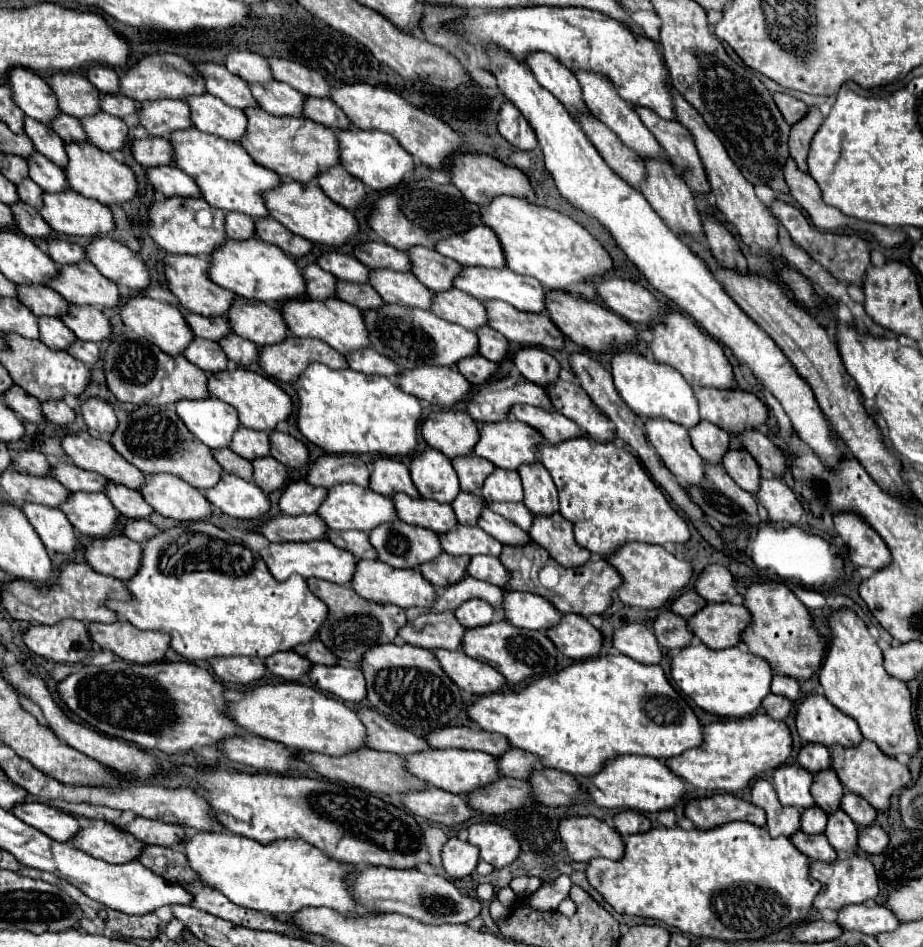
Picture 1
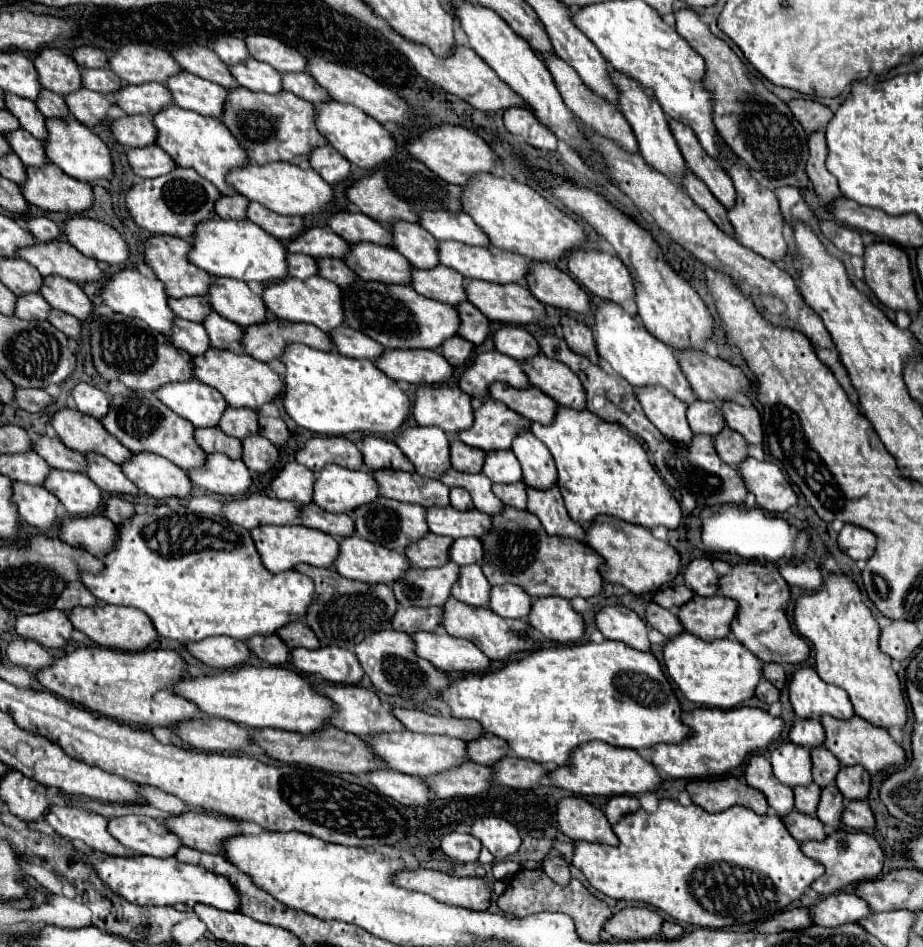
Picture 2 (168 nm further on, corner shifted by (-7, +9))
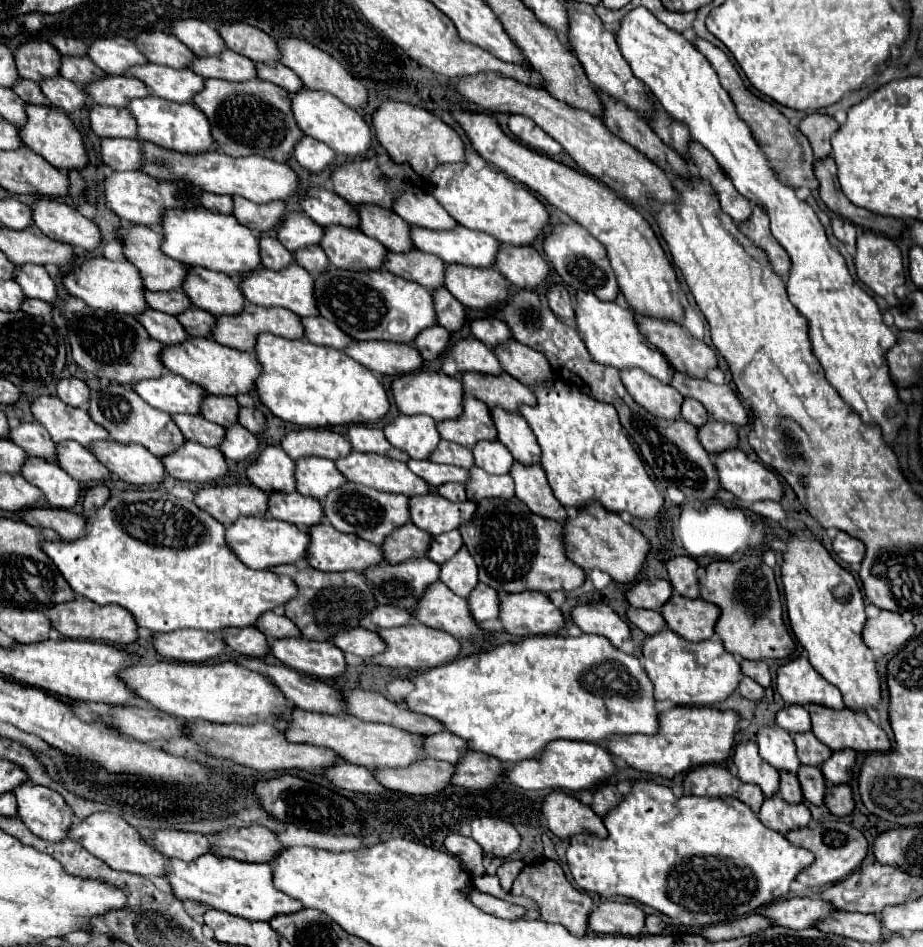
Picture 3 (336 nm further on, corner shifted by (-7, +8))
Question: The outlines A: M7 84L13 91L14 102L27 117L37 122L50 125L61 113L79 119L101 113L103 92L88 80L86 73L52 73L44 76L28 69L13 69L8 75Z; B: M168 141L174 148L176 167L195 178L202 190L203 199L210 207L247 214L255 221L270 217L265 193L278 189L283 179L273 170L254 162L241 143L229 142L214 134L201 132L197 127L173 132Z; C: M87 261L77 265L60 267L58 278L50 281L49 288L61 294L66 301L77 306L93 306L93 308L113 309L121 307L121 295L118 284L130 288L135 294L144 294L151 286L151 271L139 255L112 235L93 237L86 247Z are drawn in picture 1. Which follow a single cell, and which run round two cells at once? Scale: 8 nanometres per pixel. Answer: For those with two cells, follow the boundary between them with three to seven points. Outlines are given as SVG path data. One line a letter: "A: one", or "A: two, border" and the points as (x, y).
A: two, border (46, 76), (47, 84), (56, 96), (61, 112)
B: one
C: two, border (87, 261), (89, 260), (107, 278), (117, 284)

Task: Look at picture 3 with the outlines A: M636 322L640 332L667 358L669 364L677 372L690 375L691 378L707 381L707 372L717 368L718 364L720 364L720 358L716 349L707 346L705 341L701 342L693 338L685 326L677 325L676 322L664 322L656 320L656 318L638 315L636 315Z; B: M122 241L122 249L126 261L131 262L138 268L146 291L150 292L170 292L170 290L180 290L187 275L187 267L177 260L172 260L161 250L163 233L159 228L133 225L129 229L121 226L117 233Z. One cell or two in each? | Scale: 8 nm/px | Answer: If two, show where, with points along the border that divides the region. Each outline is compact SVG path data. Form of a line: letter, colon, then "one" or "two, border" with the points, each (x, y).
A: one
B: one

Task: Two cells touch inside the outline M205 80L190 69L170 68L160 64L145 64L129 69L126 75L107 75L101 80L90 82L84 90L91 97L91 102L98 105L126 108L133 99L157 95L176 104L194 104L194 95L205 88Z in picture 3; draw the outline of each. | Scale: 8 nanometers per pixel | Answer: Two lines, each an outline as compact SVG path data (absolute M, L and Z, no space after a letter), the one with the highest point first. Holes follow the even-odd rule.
M149 63L129 69L127 74L144 82L150 95L160 96L176 104L194 104L194 95L205 88L206 78L190 69Z
M128 74L121 76L107 75L101 80L90 82L90 84L84 86L84 90L88 92L88 95L90 95L91 102L98 105L112 106L116 108L126 108L133 99L150 96L149 88L147 88L145 83L139 80L139 78L132 77Z

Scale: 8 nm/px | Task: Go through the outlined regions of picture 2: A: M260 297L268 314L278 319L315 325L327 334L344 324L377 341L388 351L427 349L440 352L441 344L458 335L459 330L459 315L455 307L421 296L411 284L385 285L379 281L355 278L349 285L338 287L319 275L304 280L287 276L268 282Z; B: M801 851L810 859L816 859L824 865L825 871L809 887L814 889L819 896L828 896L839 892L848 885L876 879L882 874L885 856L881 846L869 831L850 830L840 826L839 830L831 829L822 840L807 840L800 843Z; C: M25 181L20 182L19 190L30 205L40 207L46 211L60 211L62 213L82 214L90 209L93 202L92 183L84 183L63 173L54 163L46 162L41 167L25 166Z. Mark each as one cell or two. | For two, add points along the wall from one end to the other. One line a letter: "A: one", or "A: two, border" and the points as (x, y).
A: two, border (340, 287), (341, 305), (342, 323)
B: one
C: one

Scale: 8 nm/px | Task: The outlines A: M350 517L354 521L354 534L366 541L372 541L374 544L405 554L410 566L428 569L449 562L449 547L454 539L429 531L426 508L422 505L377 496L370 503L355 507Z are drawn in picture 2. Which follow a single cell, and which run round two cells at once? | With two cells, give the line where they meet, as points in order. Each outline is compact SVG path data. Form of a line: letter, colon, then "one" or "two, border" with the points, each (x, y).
A: two, border (429, 532), (410, 543), (404, 549), (404, 553)

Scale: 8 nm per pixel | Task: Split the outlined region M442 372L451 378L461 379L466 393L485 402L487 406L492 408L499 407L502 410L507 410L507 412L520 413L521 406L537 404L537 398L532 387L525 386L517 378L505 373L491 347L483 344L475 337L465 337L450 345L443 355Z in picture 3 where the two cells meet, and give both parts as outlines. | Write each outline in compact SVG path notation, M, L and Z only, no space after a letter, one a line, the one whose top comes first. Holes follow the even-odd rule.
M470 336L450 345L443 355L442 372L451 378L461 379L464 372L496 376L503 370L491 347Z
M464 372L461 377L464 391L485 402L492 408L499 407L507 412L520 413L521 406L537 404L532 387L525 386L509 374L502 372L496 376L477 372Z

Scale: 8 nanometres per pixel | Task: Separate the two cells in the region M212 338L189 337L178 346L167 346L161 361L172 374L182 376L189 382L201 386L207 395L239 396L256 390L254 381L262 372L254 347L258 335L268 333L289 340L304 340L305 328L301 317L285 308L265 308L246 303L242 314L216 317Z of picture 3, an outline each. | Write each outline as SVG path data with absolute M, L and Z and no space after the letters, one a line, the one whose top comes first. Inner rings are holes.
M246 303L242 314L216 317L212 332L212 339L216 342L219 342L222 346L241 350L241 352L254 352L258 335L264 333L274 334L274 336L289 340L305 339L305 328L302 326L301 317L297 316L297 314L285 308L265 308L251 303Z
M189 337L178 346L167 346L161 354L161 361L172 374L182 376L189 382L201 386L207 395L239 396L256 390L254 381L262 372L261 363L254 352L241 352L222 346L212 338Z

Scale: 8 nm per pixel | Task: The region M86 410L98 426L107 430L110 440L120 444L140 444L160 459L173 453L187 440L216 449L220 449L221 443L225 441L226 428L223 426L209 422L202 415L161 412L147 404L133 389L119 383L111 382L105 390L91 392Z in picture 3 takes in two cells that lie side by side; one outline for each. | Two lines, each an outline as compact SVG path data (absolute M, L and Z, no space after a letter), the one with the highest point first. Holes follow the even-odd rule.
M111 382L105 390L91 392L86 410L98 426L107 430L110 440L120 444L140 444L160 459L173 453L186 441L171 414L154 409L133 389L119 383Z
M174 414L172 418L186 441L216 449L220 449L221 443L225 441L226 428L209 422L202 415Z

